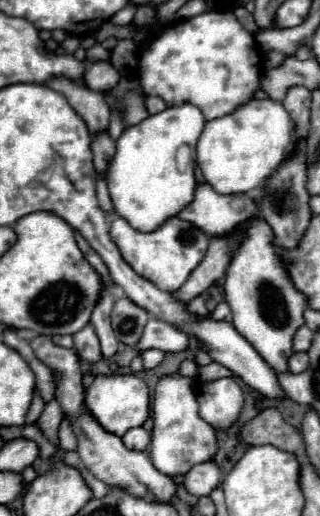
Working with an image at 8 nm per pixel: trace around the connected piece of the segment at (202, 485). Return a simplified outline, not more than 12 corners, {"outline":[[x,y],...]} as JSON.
{"outline":[[215,460],[195,464],[185,488],[209,496],[221,480]]}

